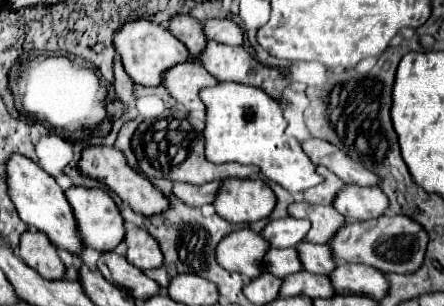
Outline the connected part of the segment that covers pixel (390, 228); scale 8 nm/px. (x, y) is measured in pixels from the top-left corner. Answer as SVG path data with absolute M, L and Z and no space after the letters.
M381 215L379 219L345 223L345 227L341 227L331 237L329 245L335 259L345 259L347 263L371 265L381 273L413 273L423 263L427 233L421 229L419 223L415 223L405 215Z

